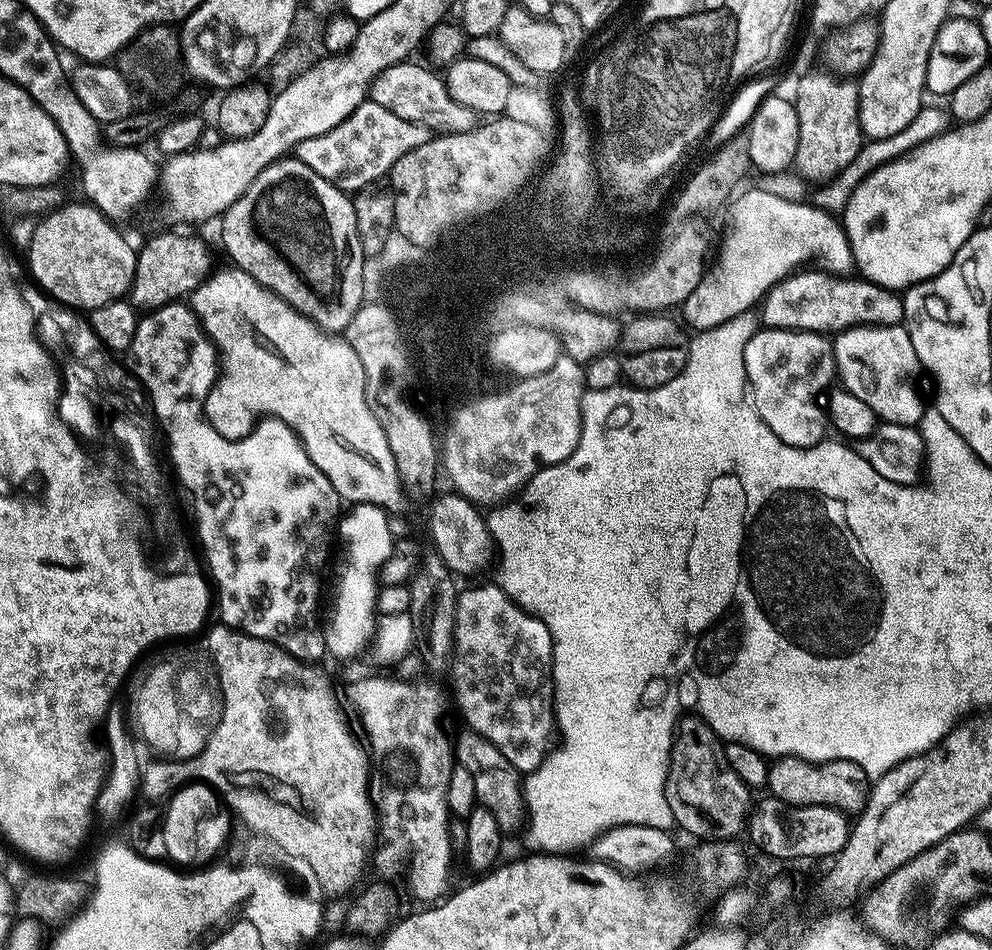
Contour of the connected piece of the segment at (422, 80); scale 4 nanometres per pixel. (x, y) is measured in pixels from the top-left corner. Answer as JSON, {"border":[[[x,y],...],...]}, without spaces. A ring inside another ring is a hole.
{"border":[[[401,62],[382,70],[369,86],[367,99],[373,100],[378,106],[386,106],[390,114],[398,114],[398,118],[406,118],[406,122],[418,122],[446,134],[475,128],[478,113],[462,106],[462,102],[454,102],[454,98],[450,98],[443,75],[437,74],[423,63],[412,63]]]}

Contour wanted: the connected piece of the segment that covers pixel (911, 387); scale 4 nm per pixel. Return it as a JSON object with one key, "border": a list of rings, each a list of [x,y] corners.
{"border":[[[900,324],[848,328],[835,333],[832,356],[836,359],[838,380],[855,398],[870,406],[877,418],[885,424],[919,425],[923,421],[926,405],[920,401],[916,389],[916,372],[921,371],[914,342],[910,342],[907,327]]]}

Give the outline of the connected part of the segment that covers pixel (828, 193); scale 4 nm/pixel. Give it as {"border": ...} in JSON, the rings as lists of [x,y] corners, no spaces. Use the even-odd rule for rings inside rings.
{"border":[[[928,104],[923,105],[918,114],[914,116],[914,120],[903,130],[890,135],[888,138],[865,141],[861,145],[858,154],[854,156],[854,160],[850,162],[849,166],[846,166],[845,170],[840,171],[832,180],[827,181],[813,191],[815,194],[813,198],[810,198],[811,203],[815,207],[823,209],[825,212],[836,214],[843,211],[850,194],[869,173],[897,157],[904,155],[911,149],[916,148],[922,141],[928,141],[930,138],[947,131],[950,118],[947,111],[943,107],[940,108],[928,106]]]}

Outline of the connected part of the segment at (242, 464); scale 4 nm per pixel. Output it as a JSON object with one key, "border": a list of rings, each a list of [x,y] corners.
{"border":[[[184,302],[163,304],[160,308],[160,400],[150,402],[150,404],[162,404],[164,408],[159,408],[157,411],[162,412],[162,418],[168,418],[168,410],[170,410],[170,416],[174,418],[174,422],[170,426],[172,443],[166,448],[172,454],[172,464],[176,467],[177,478],[184,483],[185,490],[192,495],[192,508],[196,511],[196,532],[200,535],[200,544],[204,547],[204,556],[208,559],[208,568],[212,571],[210,580],[214,585],[215,595],[216,592],[220,595],[219,619],[230,628],[250,634],[254,638],[262,638],[272,644],[280,645],[289,654],[295,656],[297,660],[320,662],[320,659],[326,656],[326,649],[321,625],[316,625],[316,603],[320,600],[320,571],[323,570],[324,563],[328,560],[328,543],[334,540],[334,529],[337,527],[338,517],[342,512],[340,496],[334,490],[334,486],[330,486],[330,478],[326,478],[326,474],[322,474],[322,470],[318,470],[318,466],[314,466],[314,462],[310,462],[304,444],[297,438],[296,431],[290,426],[286,426],[286,422],[275,418],[264,418],[241,440],[227,440],[222,438],[222,434],[218,434],[218,430],[214,430],[214,426],[210,426],[210,422],[204,416],[204,402],[190,402],[190,404],[186,402],[184,404],[184,400],[176,402],[174,398],[170,398],[172,396],[172,386],[166,386],[166,378],[168,378],[166,374],[172,374],[172,370],[176,370],[176,344],[182,344],[182,346],[184,344],[188,344],[188,346],[194,344],[194,346],[190,346],[192,348],[192,358],[188,358],[188,360],[210,358],[210,354],[218,354],[211,340],[205,336],[199,320],[196,319],[195,312]]]}

